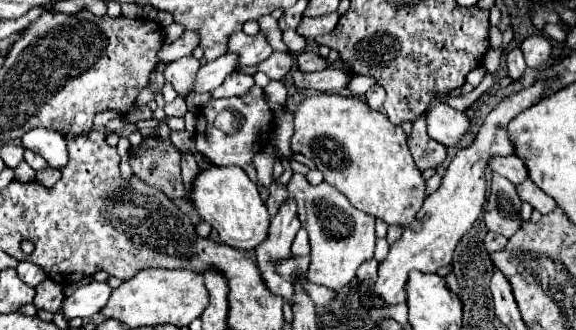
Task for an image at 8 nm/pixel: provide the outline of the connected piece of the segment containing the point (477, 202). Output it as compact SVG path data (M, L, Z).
M552 77L552 81L542 81L542 83L534 83L528 89L522 89L518 93L508 95L506 99L502 99L486 117L484 125L480 127L476 139L472 141L470 147L460 149L456 153L456 157L452 159L448 171L442 177L442 185L436 193L432 193L420 213L418 219L424 221L422 231L414 233L410 229L404 229L400 241L396 241L394 245L390 245L390 253L388 257L380 263L378 267L378 281L374 285L374 293L378 293L386 305L396 305L396 303L404 303L406 301L406 277L410 275L410 271L422 271L422 273L436 273L438 267L446 267L452 261L454 249L458 247L460 239L464 237L464 233L468 233L468 229L472 229L474 221L478 219L478 215L484 209L486 203L486 173L490 171L490 161L496 155L514 155L514 145L510 141L508 135L508 123L512 117L516 117L520 111L532 107L534 103L538 103L546 91L550 89L550 85L558 81L556 77Z

